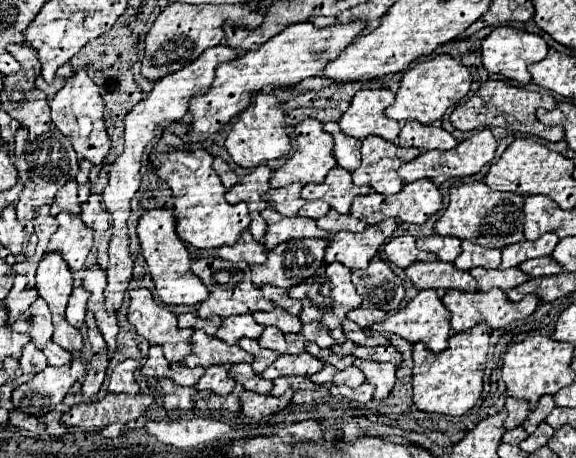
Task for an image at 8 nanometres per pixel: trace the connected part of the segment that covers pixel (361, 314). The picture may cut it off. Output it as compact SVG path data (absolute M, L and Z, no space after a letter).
M362 307L348 311L348 319L354 321L356 325L360 325L362 329L368 329L376 321L382 321L382 317L374 309L362 309Z

